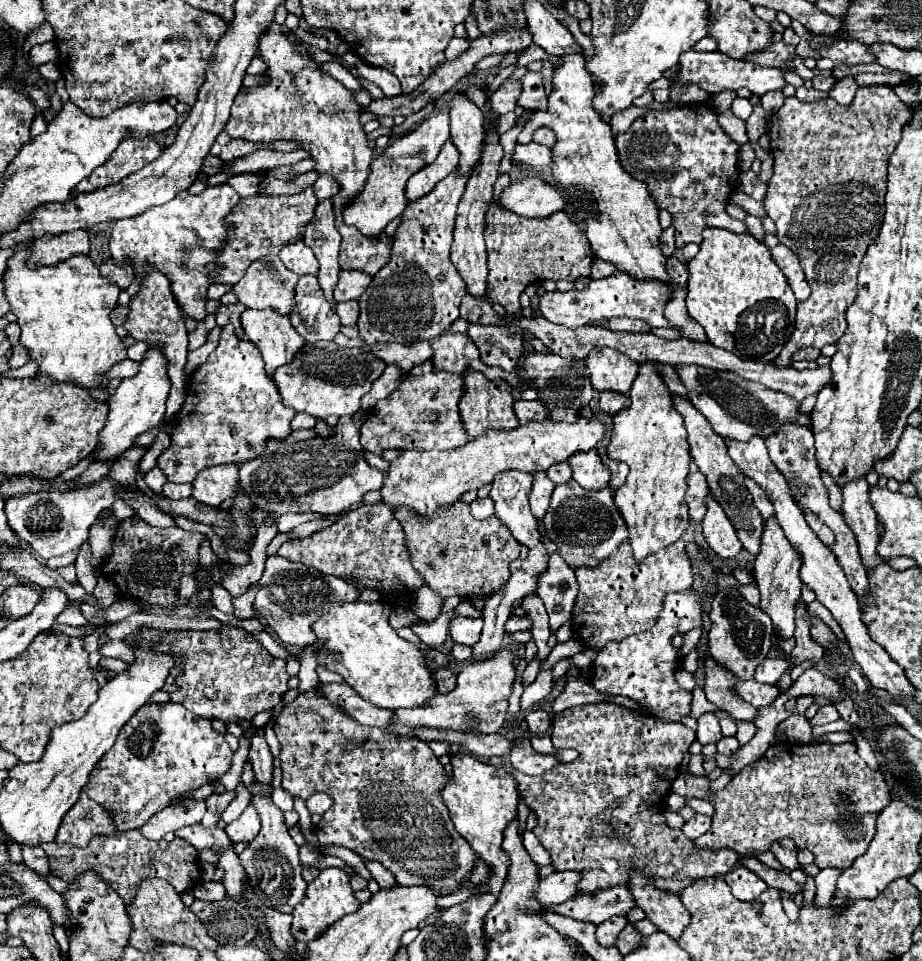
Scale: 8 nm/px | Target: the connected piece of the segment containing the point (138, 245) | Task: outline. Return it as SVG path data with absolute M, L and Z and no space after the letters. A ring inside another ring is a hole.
M208 186L202 194L180 192L174 200L142 212L142 216L116 220L110 252L114 264L122 266L128 262L134 268L134 274L140 278L140 284L146 278L146 266L162 272L170 280L172 294L178 302L178 308L184 316L202 322L206 318L206 290L212 284L206 264L214 264L218 252L226 246L226 222L224 218L238 204L238 192L228 186Z

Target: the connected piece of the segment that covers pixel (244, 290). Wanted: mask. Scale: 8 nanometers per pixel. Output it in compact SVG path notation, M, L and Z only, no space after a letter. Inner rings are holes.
M266 258L250 264L246 276L234 284L234 294L246 308L272 308L280 316L290 316L296 284L298 276L280 258Z

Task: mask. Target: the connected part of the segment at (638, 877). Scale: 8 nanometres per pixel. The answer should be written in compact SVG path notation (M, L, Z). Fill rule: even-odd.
M630 872L630 892L634 894L636 906L646 912L646 918L662 932L678 940L684 928L690 924L690 912L684 908L676 894L654 888L650 880L640 872Z

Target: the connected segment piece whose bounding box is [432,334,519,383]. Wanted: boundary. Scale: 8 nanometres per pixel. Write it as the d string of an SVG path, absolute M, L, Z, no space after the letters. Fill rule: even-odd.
M444 334L432 340L434 346L434 368L462 374L468 367L482 372L489 380L503 379L510 382L518 375L510 374L497 367L490 367L480 360L480 352L476 344L468 338L468 334Z

